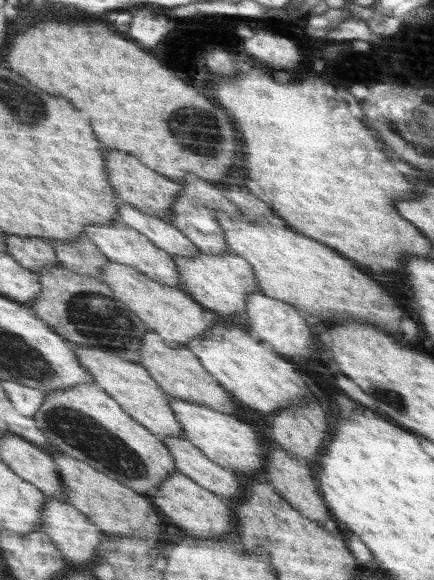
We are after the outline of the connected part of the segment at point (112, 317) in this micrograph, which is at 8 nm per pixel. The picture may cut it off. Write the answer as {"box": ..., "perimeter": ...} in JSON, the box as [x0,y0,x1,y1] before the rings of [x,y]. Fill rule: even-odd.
{"box":[30,266,147,364],"perimeter":[[[54,266],[39,273],[43,288],[30,307],[55,332],[84,348],[100,348],[128,362],[140,364],[142,340],[147,325],[114,296],[112,289],[95,277],[76,274],[64,266]]]}

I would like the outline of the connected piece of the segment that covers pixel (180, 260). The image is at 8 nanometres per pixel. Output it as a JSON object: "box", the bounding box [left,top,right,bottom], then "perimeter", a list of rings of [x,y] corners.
{"box":[171,251,259,316],"perimeter":[[[199,251],[196,256],[176,256],[171,255],[178,269],[178,277],[182,289],[192,297],[198,304],[208,311],[214,311],[217,315],[236,316],[240,312],[245,312],[246,298],[254,292],[259,292],[259,286],[254,277],[254,269],[248,261],[233,251],[224,254],[204,254]]]}

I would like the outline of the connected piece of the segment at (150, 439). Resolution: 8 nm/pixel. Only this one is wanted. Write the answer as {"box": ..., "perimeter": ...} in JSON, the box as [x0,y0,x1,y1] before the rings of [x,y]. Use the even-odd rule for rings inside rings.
{"box":[34,383,177,496],"perimeter":[[[96,383],[78,385],[78,387],[68,391],[46,393],[46,398],[42,400],[42,406],[38,408],[38,412],[34,416],[38,428],[44,433],[52,448],[57,449],[62,454],[72,456],[75,460],[86,463],[94,470],[102,472],[108,478],[117,480],[126,488],[130,488],[143,496],[149,496],[172,472],[177,472],[174,457],[161,438],[152,434],[144,425],[128,415],[116,403],[116,400],[112,399]]]}

